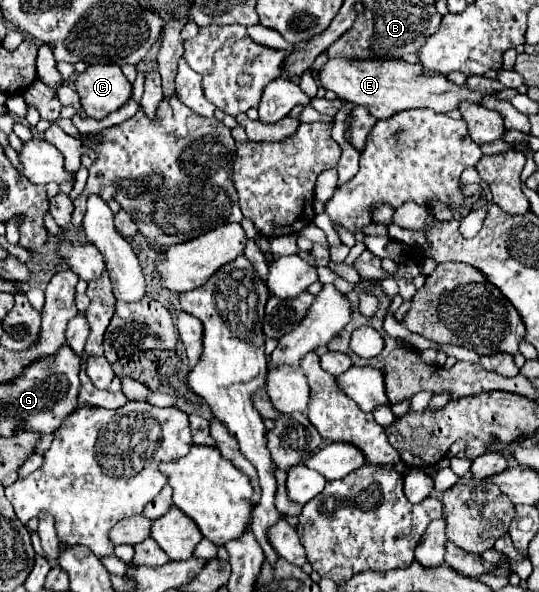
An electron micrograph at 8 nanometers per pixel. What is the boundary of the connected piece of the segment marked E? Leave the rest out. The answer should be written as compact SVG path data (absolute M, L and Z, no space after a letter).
M328 60L318 70L318 80L324 90L332 90L340 100L352 102L356 106L364 106L376 120L388 120L390 116L412 110L412 108L430 108L434 112L456 110L462 100L476 102L484 98L484 94L476 90L468 90L466 86L456 86L448 82L444 76L422 76L422 68L418 64L408 64L404 60Z

